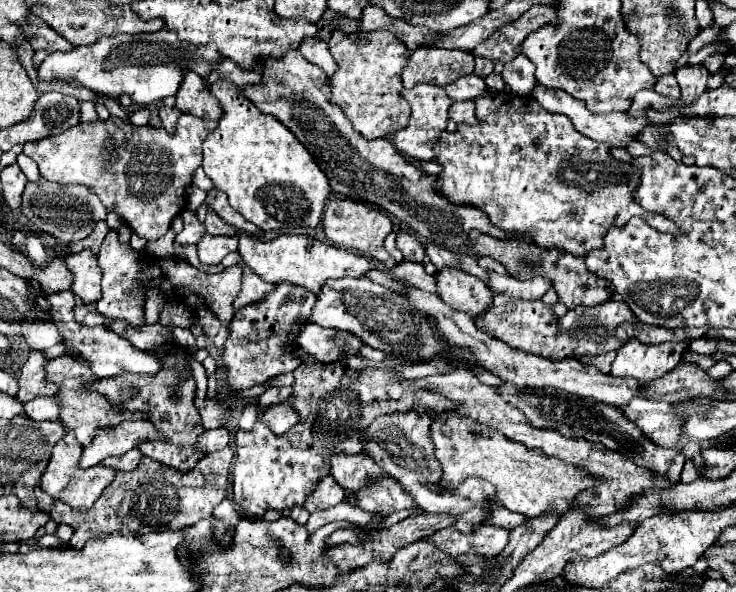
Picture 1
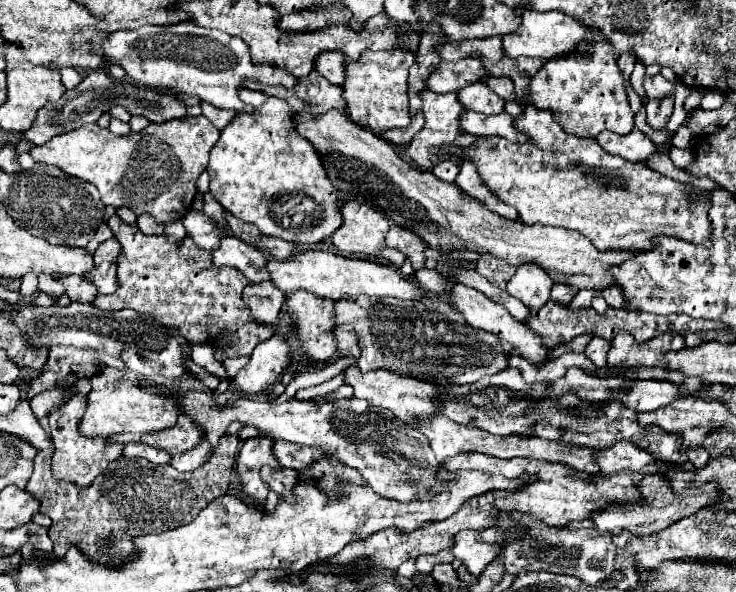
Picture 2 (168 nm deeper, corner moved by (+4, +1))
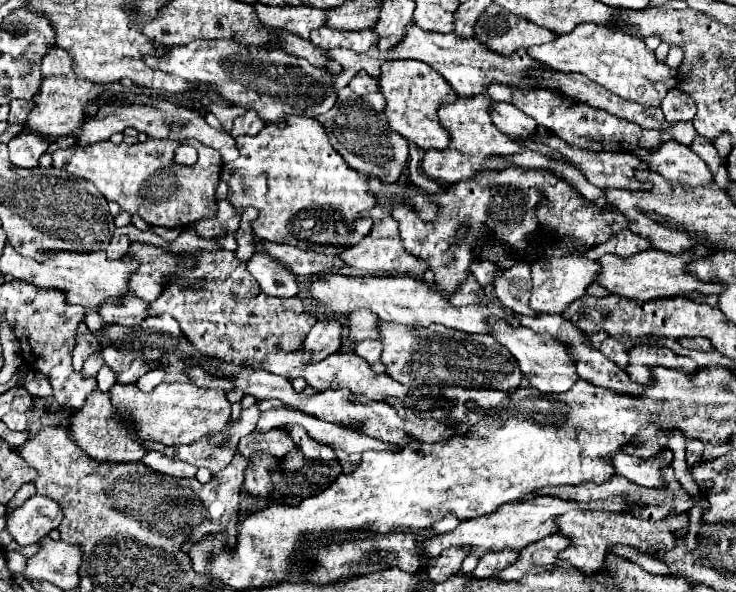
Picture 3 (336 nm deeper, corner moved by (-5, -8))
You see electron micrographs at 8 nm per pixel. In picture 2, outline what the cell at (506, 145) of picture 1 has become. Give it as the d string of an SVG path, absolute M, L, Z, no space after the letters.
M524 106L524 112L514 118L514 128L528 136L526 142L510 142L500 136L476 136L476 142L468 148L442 146L440 150L450 154L450 160L462 166L470 162L476 166L480 178L488 190L504 204L518 210L520 222L524 224L544 224L562 226L576 230L586 236L598 250L650 250L652 238L656 236L676 236L692 244L710 246L710 222L708 222L708 202L706 198L698 204L688 202L684 186L662 176L660 172L634 164L612 154L604 154L592 138L580 138L568 134L554 118L552 110L540 110L536 106Z

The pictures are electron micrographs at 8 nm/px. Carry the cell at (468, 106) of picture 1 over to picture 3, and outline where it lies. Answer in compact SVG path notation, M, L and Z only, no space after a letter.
M555 135L545 139L555 151L561 151L569 163L575 163L577 169L593 183L599 187L599 181L607 181L609 187L619 187L619 189L629 189L629 183L635 179L635 171L651 171L647 161L637 157L635 153L611 153L611 151L601 151L593 153L587 149L577 149L563 139L557 139Z

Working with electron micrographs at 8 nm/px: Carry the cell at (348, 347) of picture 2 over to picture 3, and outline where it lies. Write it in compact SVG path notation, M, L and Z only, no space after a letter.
M359 341L355 347L355 353L359 357L363 357L373 367L373 371L385 373L385 365L381 361L381 351L383 351L381 341Z

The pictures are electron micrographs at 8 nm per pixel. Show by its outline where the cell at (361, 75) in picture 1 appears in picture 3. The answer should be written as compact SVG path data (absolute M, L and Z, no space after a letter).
M385 61L381 67L379 77L379 91L385 95L387 107L385 117L393 131L401 133L407 141L413 141L419 149L447 149L449 147L449 133L439 123L437 111L441 105L453 103L457 93L449 83L445 83L443 75L433 71L433 67L421 61Z

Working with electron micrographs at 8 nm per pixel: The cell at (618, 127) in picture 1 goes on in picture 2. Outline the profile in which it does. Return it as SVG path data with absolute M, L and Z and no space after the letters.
M636 126L628 134L614 134L610 130L604 130L594 140L602 146L604 152L622 156L624 160L630 160L630 162L642 162L656 152L656 146L652 144L652 140Z

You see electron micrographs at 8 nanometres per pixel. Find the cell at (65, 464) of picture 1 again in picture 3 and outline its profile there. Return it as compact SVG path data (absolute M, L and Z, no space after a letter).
M95 389L83 409L79 409L73 417L71 417L71 439L93 459L97 461L111 461L111 463L127 463L127 461L141 461L143 455L147 453L143 447L143 441L133 433L133 429L129 427L129 421L125 415L121 415L113 403L111 403L111 395L109 393L101 393L99 389Z

